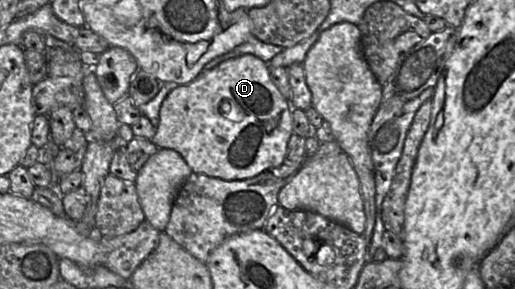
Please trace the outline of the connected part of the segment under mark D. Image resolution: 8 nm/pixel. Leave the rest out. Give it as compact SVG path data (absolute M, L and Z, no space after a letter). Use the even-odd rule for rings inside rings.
M244 54L223 61L211 70L202 71L192 82L178 85L169 92L161 104L159 124L151 141L158 148L167 148L177 151L194 173L200 173L227 181L249 179L270 168L277 168L285 162L288 141L293 134L292 109L293 107L291 106L290 101L284 98L273 83L270 76L269 64L253 54Z

